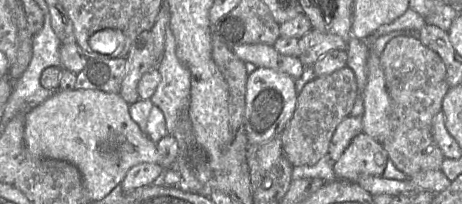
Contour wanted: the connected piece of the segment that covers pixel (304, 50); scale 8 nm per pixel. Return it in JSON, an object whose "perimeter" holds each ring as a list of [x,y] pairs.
{"perimeter":[[[312,28],[299,39],[299,60],[305,67],[313,67],[317,60],[332,50],[346,50],[348,42],[338,35]]]}

